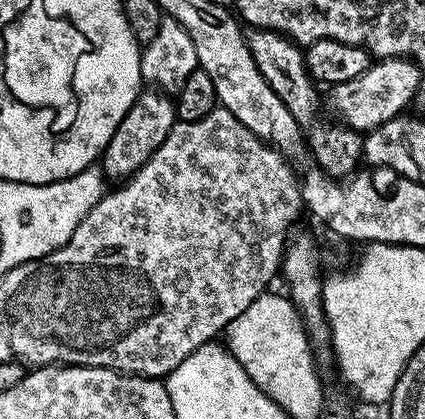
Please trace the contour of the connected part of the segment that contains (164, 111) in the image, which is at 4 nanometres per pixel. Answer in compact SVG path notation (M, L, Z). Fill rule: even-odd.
M158 90L140 91L133 106L125 114L125 118L121 118L115 131L115 137L103 150L101 171L104 177L108 181L126 181L146 160L153 158L157 146L161 146L161 142L169 138L169 130L173 130L176 122L175 101L168 93Z

